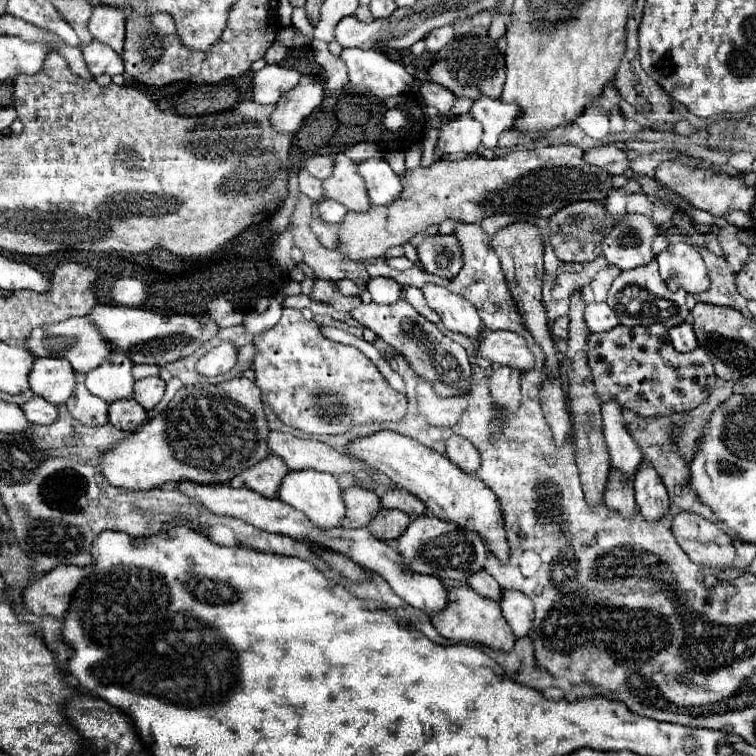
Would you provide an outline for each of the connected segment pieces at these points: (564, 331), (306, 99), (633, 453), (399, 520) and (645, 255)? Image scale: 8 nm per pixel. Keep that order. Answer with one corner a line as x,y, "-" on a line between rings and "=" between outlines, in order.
560,317
560,319
556,319
554,321
554,325
552,325
552,335
556,337
556,339
568,339
568,317
=
302,75
302,81
280,97
274,113
272,127
284,133
296,133
302,121
322,103
324,79
318,75
=
604,401
602,421
604,421
604,439
610,451
612,465
618,467
624,475
628,475
628,479
632,479
642,459
642,453
634,437
628,433
626,421
622,417
622,407
616,401
=
380,509
366,527
372,535
376,535
376,539
392,541
406,531
410,521
410,515
400,509
=
626,215
612,231
604,237
604,257
608,257
610,265
620,267
622,271
646,265
652,253
652,239
656,237
656,225
644,215

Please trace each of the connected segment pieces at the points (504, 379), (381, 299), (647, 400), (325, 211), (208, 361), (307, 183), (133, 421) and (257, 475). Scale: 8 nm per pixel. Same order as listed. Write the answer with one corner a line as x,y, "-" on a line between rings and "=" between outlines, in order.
496,365
494,375
490,381
490,391
496,401
496,405
502,411
514,413
520,403
520,377
522,371
510,367
510,365
=
372,277
366,289
370,291
374,303
396,303
402,295
400,285
394,279
386,279
386,277
=
660,323
654,325
638,325
638,327
614,327
614,331
606,333
592,333
590,335
590,367
594,371
594,385
598,399
618,399
624,409
632,409
634,413
642,417
652,415
670,415
676,411
692,411
698,407
714,389
716,373
714,367
702,351
702,347
696,347
690,353
678,353
674,347
670,347
668,341
668,329
=
324,199
322,203
318,203
318,211
320,211
320,217
330,223
340,223
344,219
344,215
348,213
346,207
342,207
340,203
336,203
332,199
=
224,341
218,347
214,347
212,351
208,351
196,365
198,373
208,375
208,377
216,377
220,373
230,371
236,365
236,355
238,355
238,347
232,341
=
300,171
300,191
304,195
308,195
310,199
318,201
320,195
322,195
322,185
320,185
320,181
316,177
308,175
306,171
=
118,399
108,405
108,419
116,429
138,429
146,419
146,409
134,399
=
274,455
264,457
260,463
244,469
234,479
230,479
230,487
248,487
264,497
276,497
278,483
286,477
286,465
282,459
274,459

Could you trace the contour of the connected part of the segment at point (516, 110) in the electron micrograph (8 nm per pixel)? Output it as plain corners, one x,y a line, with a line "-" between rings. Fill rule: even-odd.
482,97
474,101
472,111
474,119
482,123
482,145
488,149
494,149
498,145
500,133
508,131
514,127
520,115
520,107
516,103
502,103
500,99
490,99

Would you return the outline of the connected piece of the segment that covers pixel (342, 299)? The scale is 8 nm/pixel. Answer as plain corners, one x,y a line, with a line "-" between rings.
316,279
310,297
316,299
316,301
326,303
326,305
338,309
338,311
346,311
346,313
350,313
354,307
358,307
362,303
358,297
346,297
346,295
342,295
338,291
336,283
334,281
326,281
326,279
324,281

